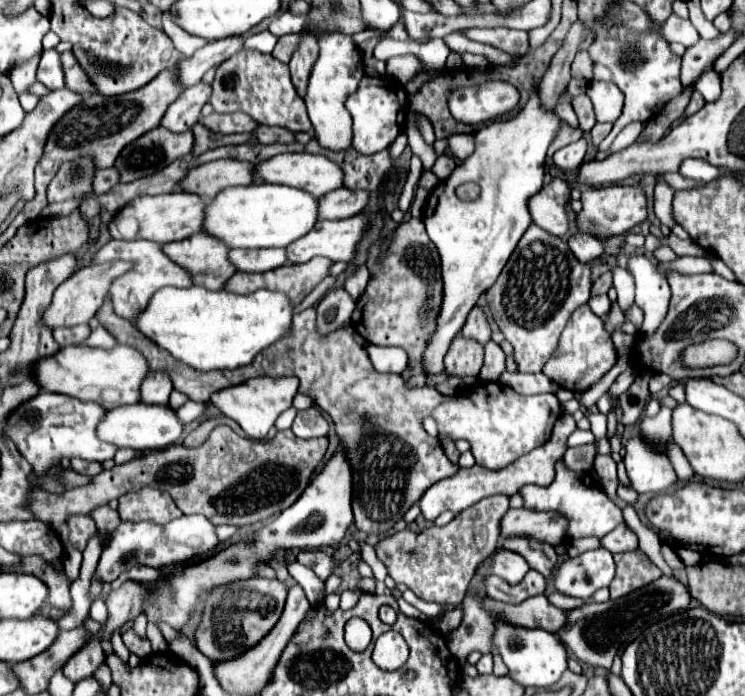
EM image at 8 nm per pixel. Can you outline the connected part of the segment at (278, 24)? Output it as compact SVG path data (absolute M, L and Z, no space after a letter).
M284 12L282 16L274 18L268 26L268 30L274 34L274 36L284 36L284 34L294 34L294 32L300 32L302 28L306 26L306 16L294 16L290 12Z

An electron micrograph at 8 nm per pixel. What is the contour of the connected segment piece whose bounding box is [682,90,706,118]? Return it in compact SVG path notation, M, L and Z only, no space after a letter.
M694 90L692 98L690 98L690 104L686 106L686 110L684 110L684 114L682 114L682 116L684 116L684 118L688 118L692 112L698 112L704 104L706 104L704 96L702 96L698 90Z

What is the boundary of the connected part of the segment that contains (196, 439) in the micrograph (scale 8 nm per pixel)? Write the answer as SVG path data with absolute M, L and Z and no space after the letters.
M226 416L208 418L208 420L204 420L196 430L192 430L192 432L184 438L184 444L186 444L186 446L200 446L200 442L204 442L204 440L208 438L208 434L212 432L212 428L214 428L216 424L228 424L228 426L234 426L234 422L232 422L230 418L226 418Z

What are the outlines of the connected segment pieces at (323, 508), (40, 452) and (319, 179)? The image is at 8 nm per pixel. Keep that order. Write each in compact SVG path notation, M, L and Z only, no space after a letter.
M342 448L336 450L336 454L326 462L326 466L314 476L314 480L308 484L308 488L302 492L302 496L286 508L278 518L272 518L258 534L254 534L250 540L236 544L208 560L202 560L198 564L186 566L182 570L166 570L164 574L172 578L174 588L174 600L170 602L170 592L166 586L156 586L154 596L156 602L146 608L146 616L150 622L158 624L168 622L172 628L182 628L186 620L190 618L190 612L198 606L202 594L210 592L214 586L244 580L254 576L254 566L258 562L268 562L276 548L292 548L292 546L336 546L342 542L346 530L354 522L352 516L352 470L346 454L342 454Z
M40 392L12 410L4 432L16 444L18 452L30 462L32 470L36 474L46 474L52 466L58 466L62 458L82 458L94 462L114 458L116 446L102 442L94 432L104 414L106 410L96 402L80 402L70 396Z
M278 154L270 160L262 160L254 166L254 180L256 182L266 182L266 184L284 184L284 186L294 186L300 190L308 190L308 194L314 194L316 198L328 194L330 190L336 190L342 186L342 170L336 166L330 158L322 154Z

